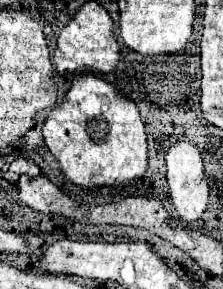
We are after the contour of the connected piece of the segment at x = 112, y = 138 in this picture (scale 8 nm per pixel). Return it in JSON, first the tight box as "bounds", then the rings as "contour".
{"bounds":[42,74,148,188],"contour":[[[94,74],[76,76],[64,100],[46,120],[42,138],[58,160],[66,180],[72,184],[80,188],[122,186],[144,176],[148,168],[148,140],[140,112],[136,104],[122,98],[112,84]]]}

